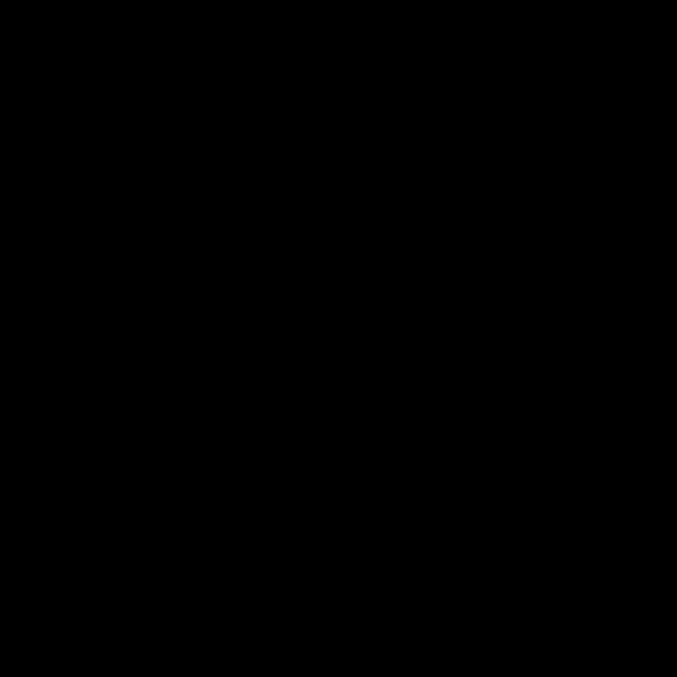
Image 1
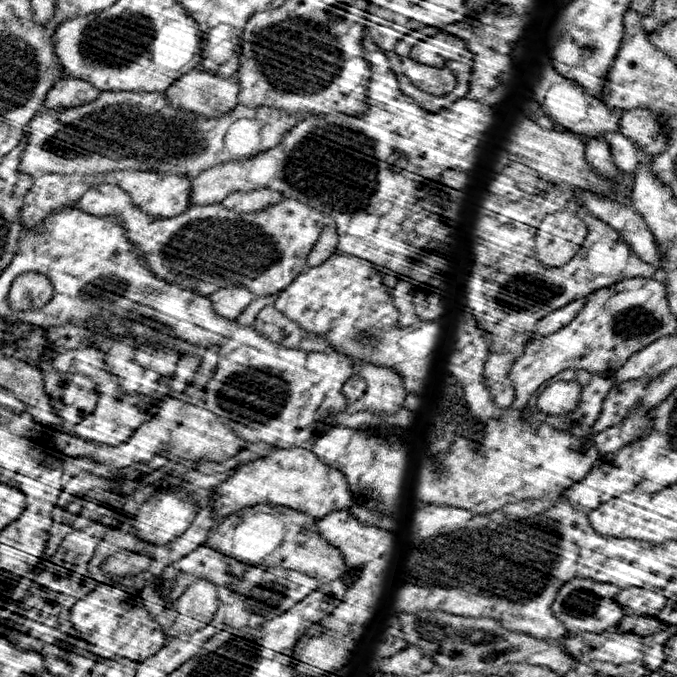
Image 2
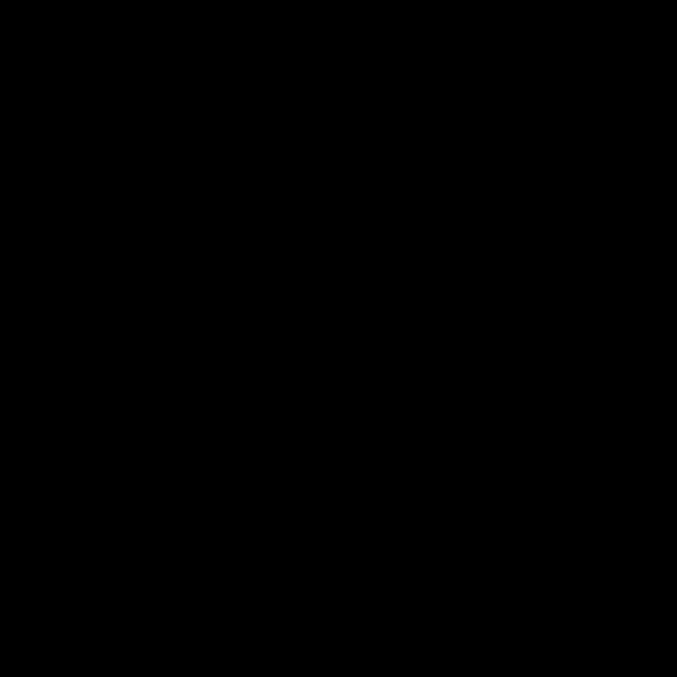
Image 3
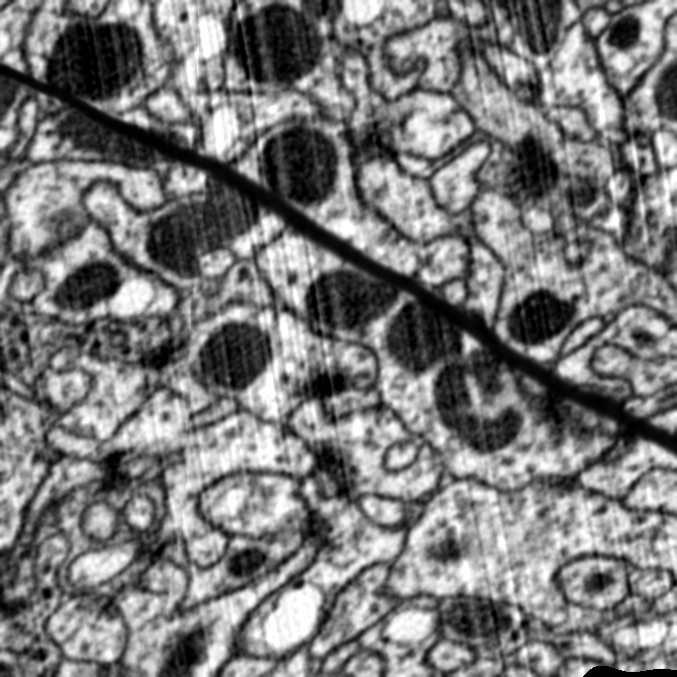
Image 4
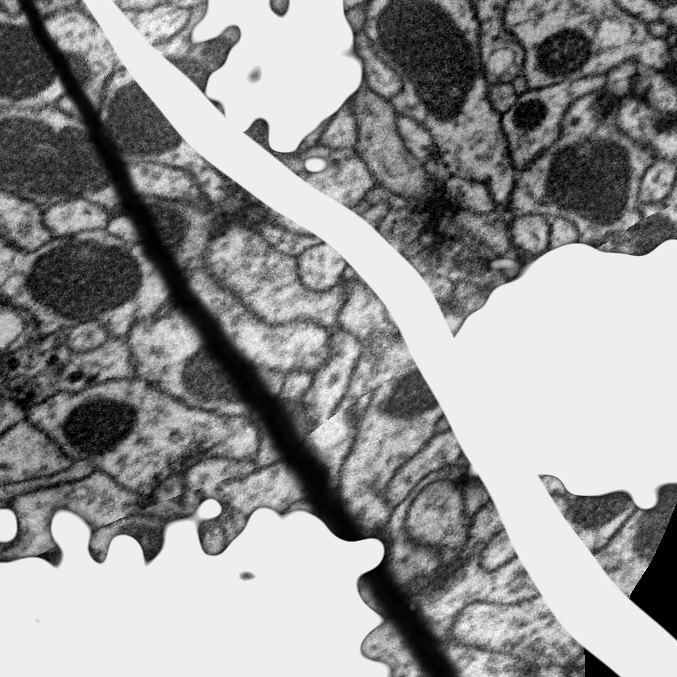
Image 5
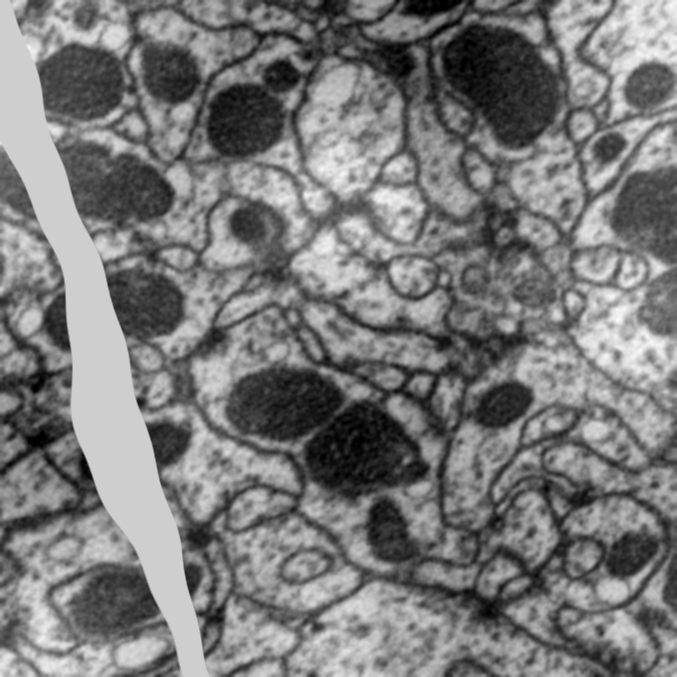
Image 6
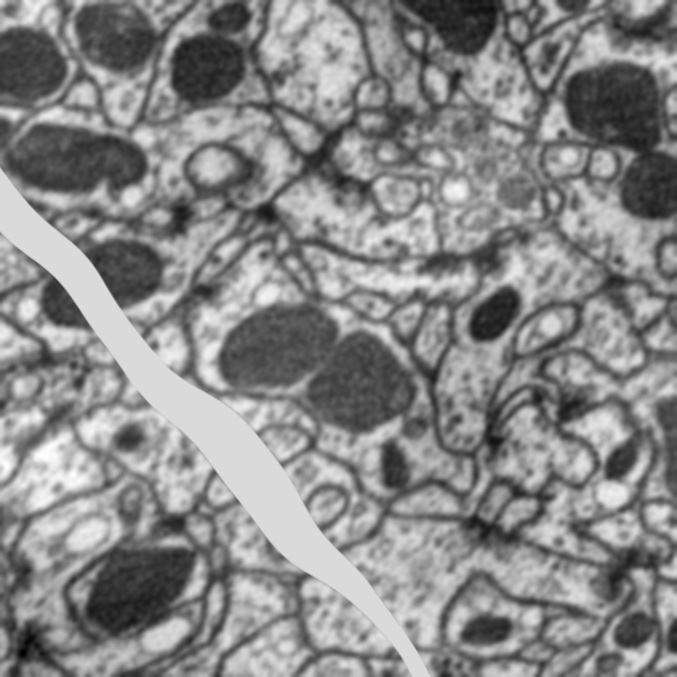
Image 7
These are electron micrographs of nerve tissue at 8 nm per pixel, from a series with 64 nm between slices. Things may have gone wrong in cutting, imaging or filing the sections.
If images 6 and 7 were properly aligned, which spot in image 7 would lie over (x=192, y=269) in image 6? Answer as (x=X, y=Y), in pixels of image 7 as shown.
(x=174, y=225)

